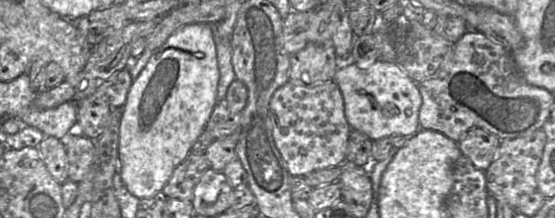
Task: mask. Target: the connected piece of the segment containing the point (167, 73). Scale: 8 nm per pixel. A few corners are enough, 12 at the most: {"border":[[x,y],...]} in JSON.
{"border":[[208,23],[184,25],[130,86],[119,173],[162,191],[217,103]]}

